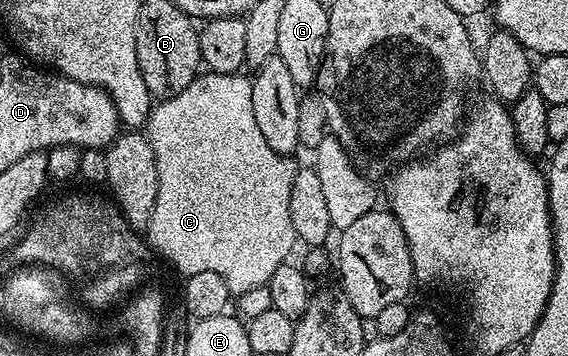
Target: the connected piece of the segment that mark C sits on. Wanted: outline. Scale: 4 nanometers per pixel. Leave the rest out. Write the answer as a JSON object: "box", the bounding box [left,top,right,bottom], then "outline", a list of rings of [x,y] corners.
{"box":[145,72,297,295],"outline":[[[200,72],[198,77],[181,91],[172,97],[164,97],[152,108],[147,116],[145,136],[153,147],[153,159],[157,159],[157,207],[153,207],[153,219],[145,230],[146,240],[150,248],[156,254],[159,253],[171,265],[176,265],[183,275],[190,275],[197,271],[217,271],[221,279],[229,287],[232,295],[242,295],[245,291],[253,291],[253,287],[266,285],[267,280],[288,260],[291,248],[297,245],[292,220],[289,217],[289,193],[292,190],[293,179],[297,170],[296,163],[291,162],[290,156],[273,151],[269,143],[261,136],[261,130],[257,128],[257,115],[253,115],[253,87],[251,77],[242,72],[238,73],[212,73]]]}

